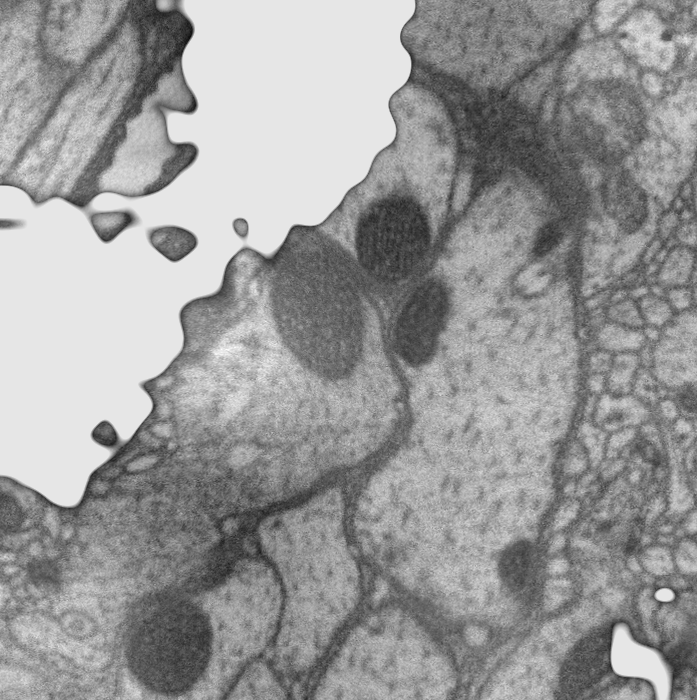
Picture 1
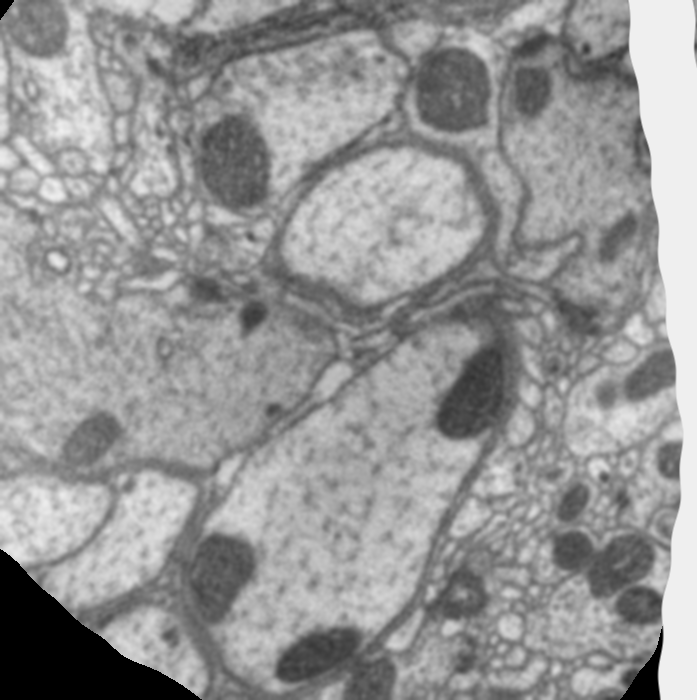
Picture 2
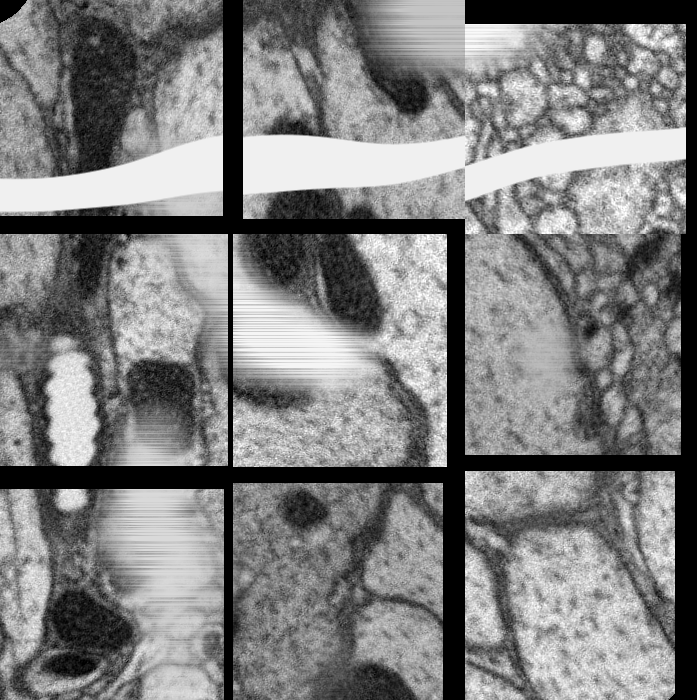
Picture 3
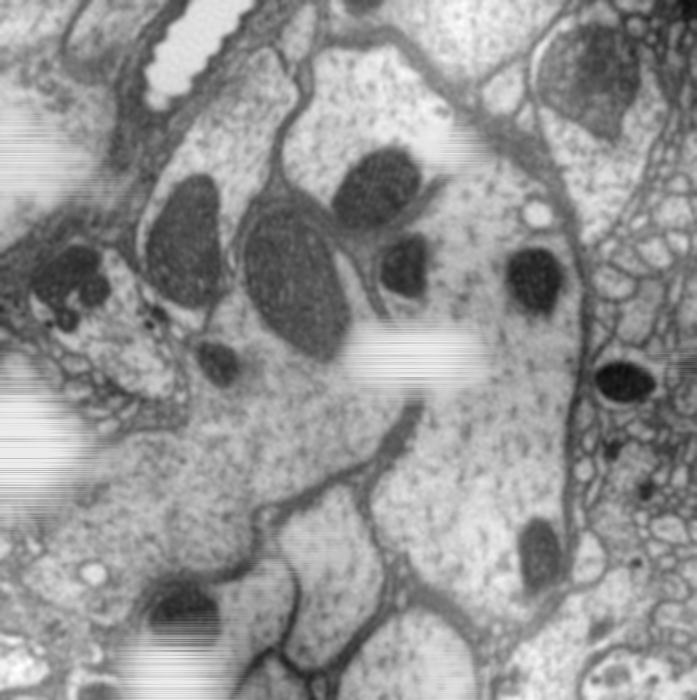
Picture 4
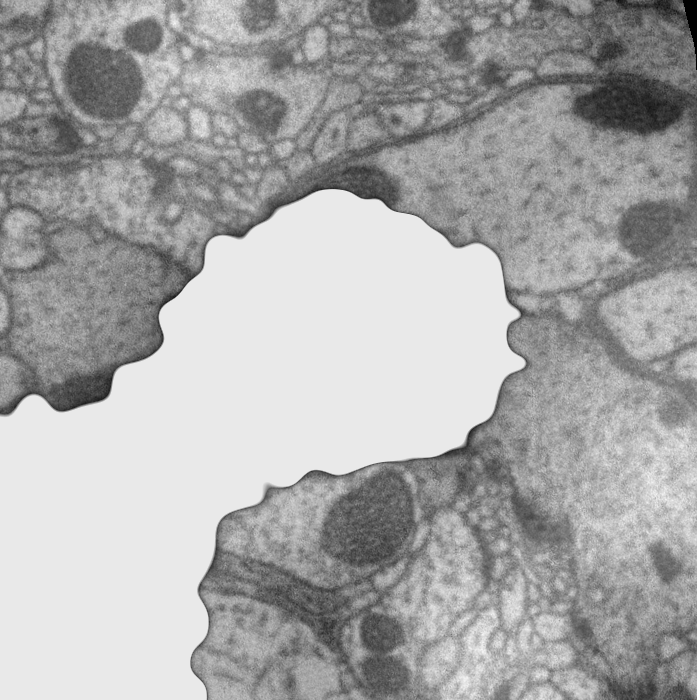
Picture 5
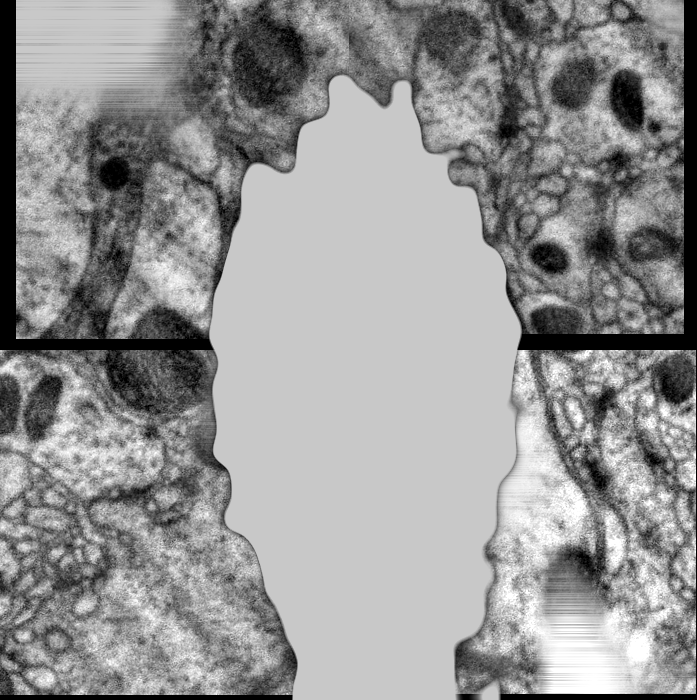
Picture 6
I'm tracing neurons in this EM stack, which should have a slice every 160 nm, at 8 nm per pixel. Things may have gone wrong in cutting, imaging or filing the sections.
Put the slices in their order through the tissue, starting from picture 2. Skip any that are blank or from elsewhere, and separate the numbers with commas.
2, 5, 6, 4, 1, 3

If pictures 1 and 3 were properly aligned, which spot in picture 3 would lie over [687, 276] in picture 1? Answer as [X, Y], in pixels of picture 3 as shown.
[531, 99]

